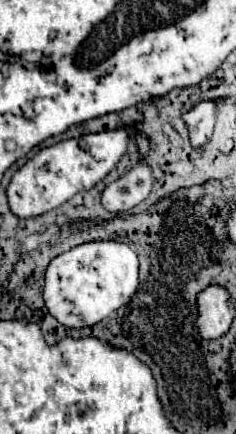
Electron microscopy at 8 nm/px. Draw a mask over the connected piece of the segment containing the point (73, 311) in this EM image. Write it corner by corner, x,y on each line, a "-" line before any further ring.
116,241
84,243
50,261
44,283
44,303
48,313
70,329
92,327
122,305
138,289
138,257

